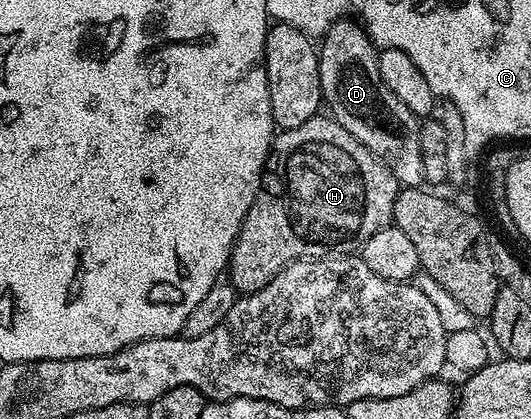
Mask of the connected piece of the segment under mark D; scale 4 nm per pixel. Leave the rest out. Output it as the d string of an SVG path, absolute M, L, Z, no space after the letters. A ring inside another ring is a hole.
M341 19L322 34L318 45L320 54L320 95L327 112L362 147L366 147L381 163L393 173L404 187L416 187L424 181L422 171L421 122L386 87L380 74L380 54L356 19ZM353 20L353 21L352 21ZM324 41L324 42L323 42ZM329 109L329 110L328 110Z

